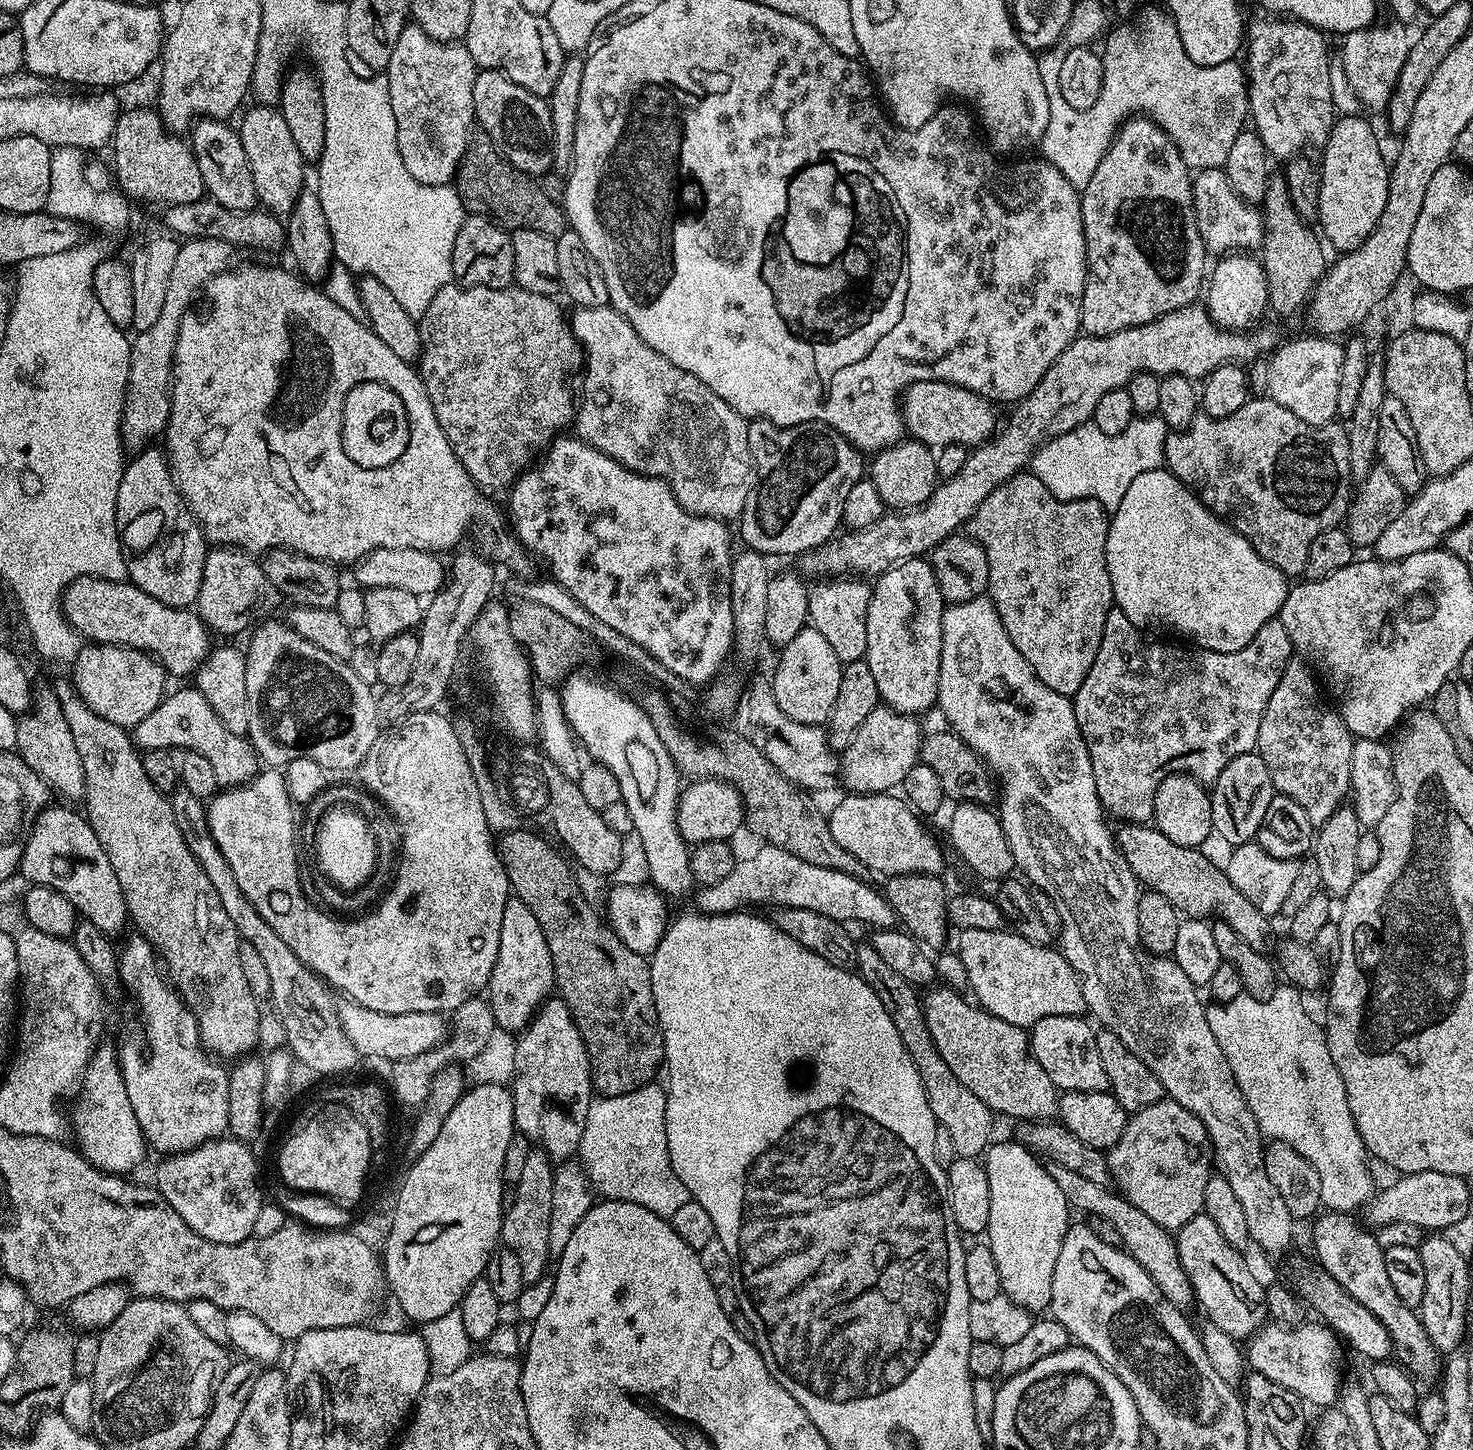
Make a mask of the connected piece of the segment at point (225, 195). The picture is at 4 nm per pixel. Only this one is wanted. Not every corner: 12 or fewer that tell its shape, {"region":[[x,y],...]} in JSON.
{"region":[[196,121],[190,147],[205,193],[257,207],[246,146],[231,123]]}

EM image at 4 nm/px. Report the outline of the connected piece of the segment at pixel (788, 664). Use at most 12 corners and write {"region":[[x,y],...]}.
{"region":[[806,626],[770,679],[786,718],[827,725],[842,667]]}

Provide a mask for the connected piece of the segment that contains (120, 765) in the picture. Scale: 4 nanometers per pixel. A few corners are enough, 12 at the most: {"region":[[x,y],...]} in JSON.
{"region":[[54,691],[135,931],[228,1062],[260,1040],[241,938],[125,729]]}

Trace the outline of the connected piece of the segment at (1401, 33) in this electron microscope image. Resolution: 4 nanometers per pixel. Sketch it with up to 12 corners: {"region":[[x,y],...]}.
{"region":[[1377,22],[1343,37],[1339,65],[1357,101],[1383,113],[1409,29]]}

